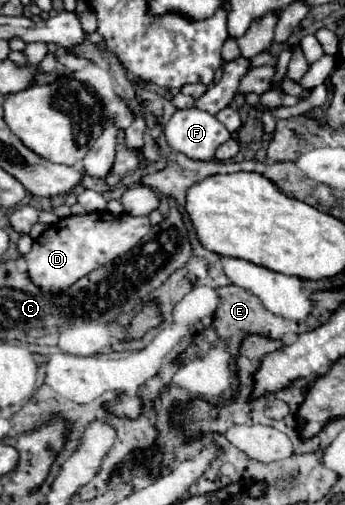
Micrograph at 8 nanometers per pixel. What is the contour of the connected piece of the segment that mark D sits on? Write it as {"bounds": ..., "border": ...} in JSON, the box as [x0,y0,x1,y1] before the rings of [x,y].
{"bounds":[25,211,151,291],"border":[[[103,211],[65,217],[55,225],[49,225],[33,243],[33,249],[25,255],[29,263],[29,277],[35,285],[41,285],[41,289],[45,291],[67,289],[83,275],[127,253],[131,247],[139,243],[141,237],[149,233],[149,229],[151,225],[147,217],[133,217],[127,213],[111,215]]]}

